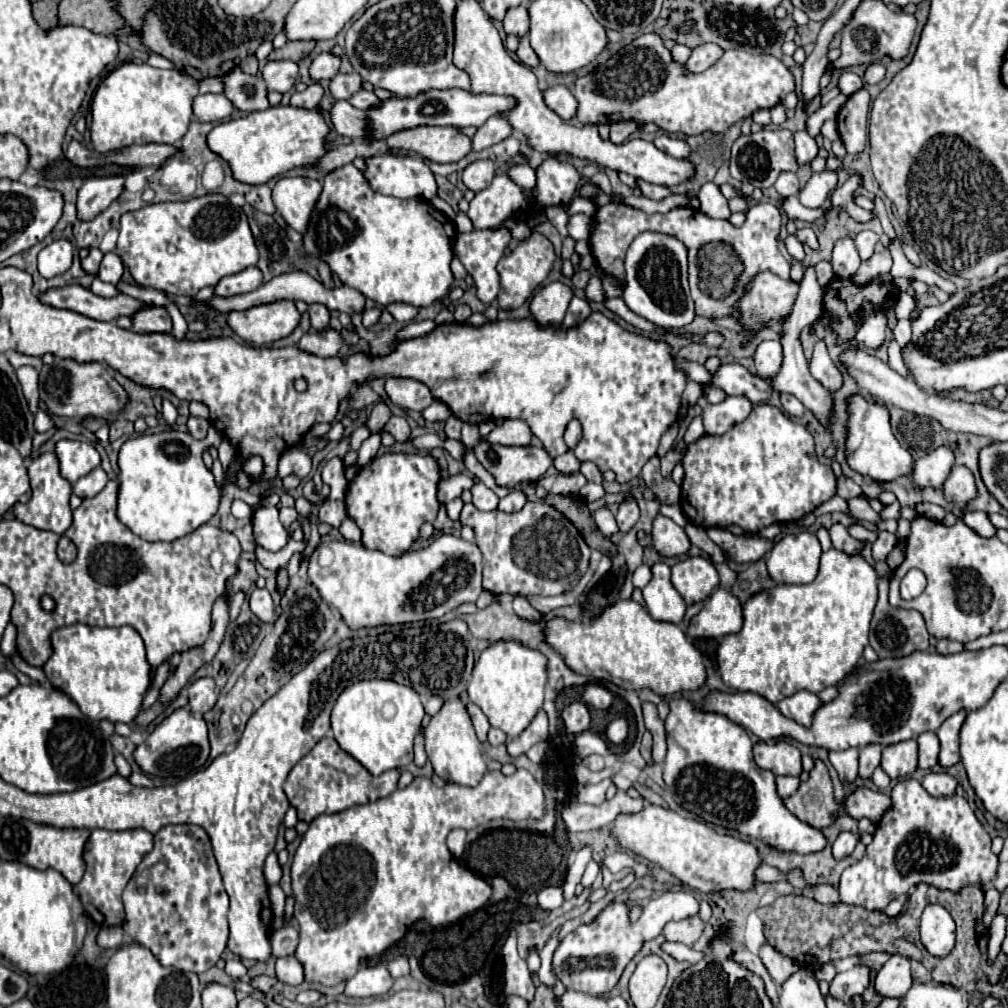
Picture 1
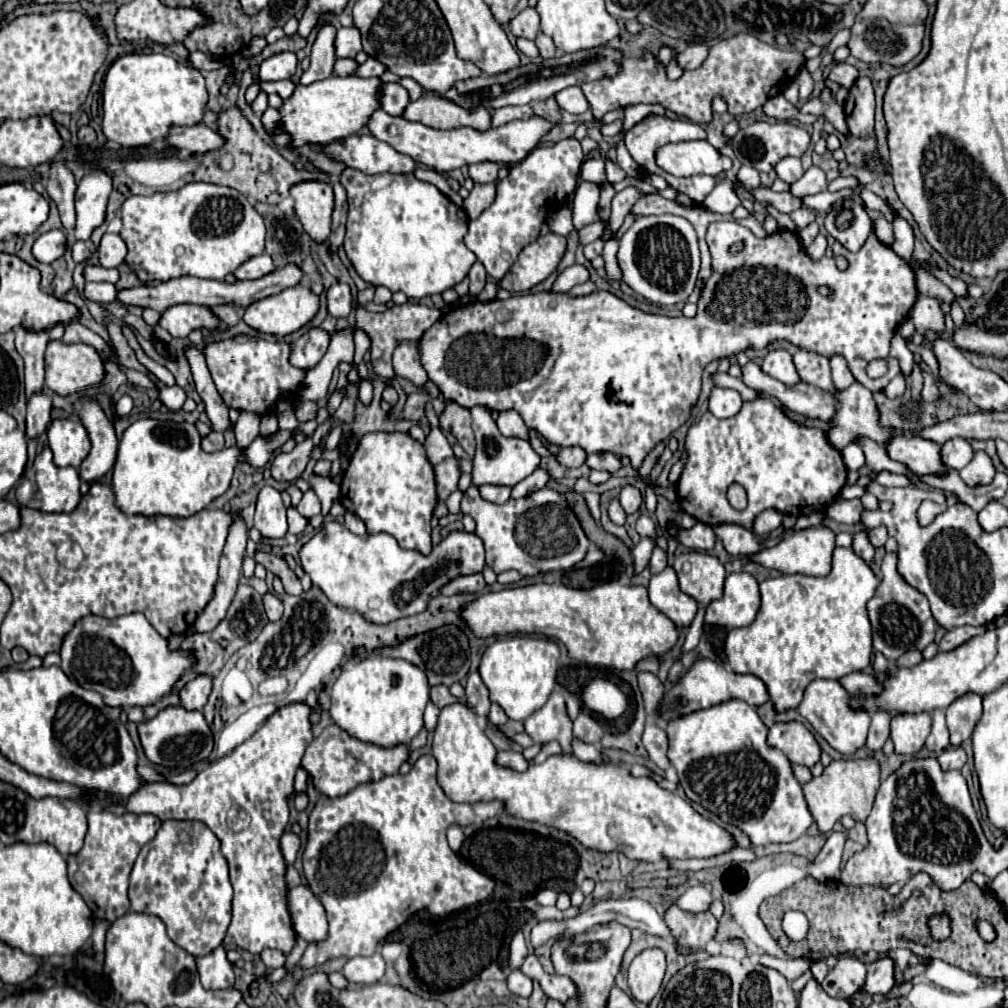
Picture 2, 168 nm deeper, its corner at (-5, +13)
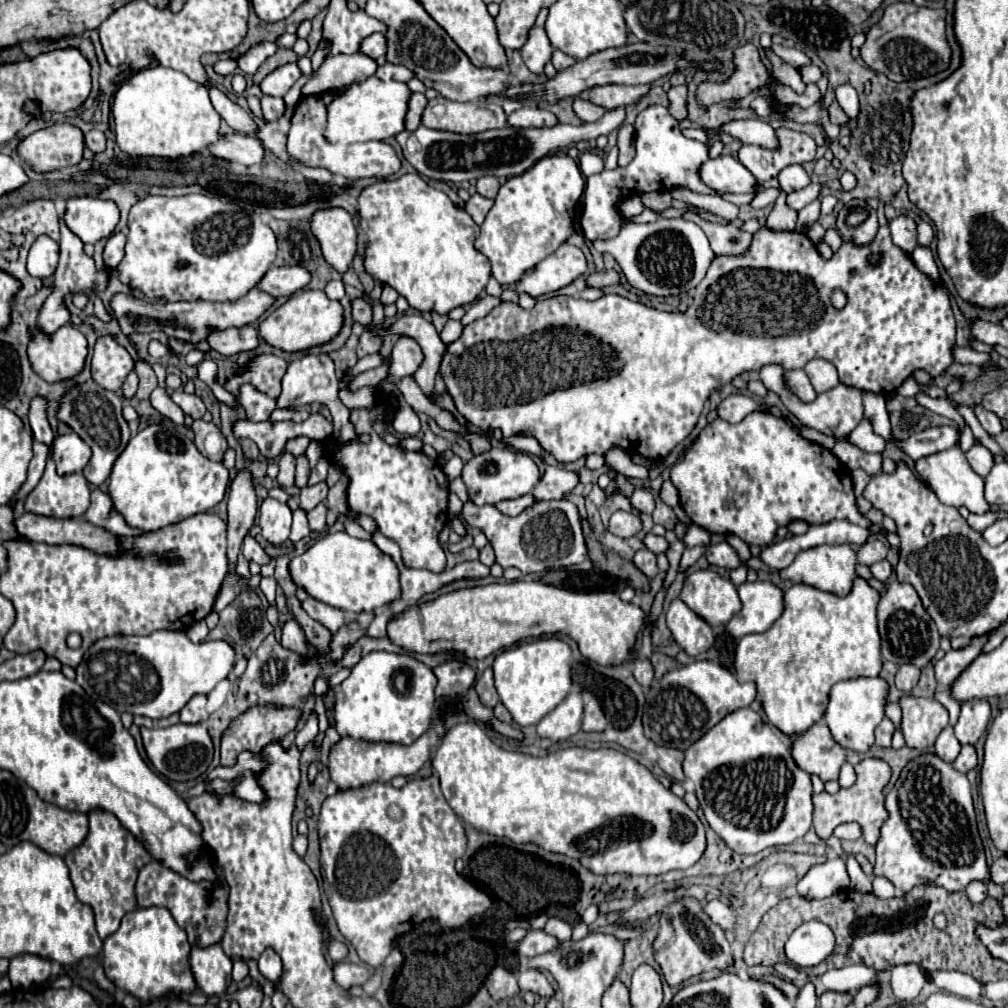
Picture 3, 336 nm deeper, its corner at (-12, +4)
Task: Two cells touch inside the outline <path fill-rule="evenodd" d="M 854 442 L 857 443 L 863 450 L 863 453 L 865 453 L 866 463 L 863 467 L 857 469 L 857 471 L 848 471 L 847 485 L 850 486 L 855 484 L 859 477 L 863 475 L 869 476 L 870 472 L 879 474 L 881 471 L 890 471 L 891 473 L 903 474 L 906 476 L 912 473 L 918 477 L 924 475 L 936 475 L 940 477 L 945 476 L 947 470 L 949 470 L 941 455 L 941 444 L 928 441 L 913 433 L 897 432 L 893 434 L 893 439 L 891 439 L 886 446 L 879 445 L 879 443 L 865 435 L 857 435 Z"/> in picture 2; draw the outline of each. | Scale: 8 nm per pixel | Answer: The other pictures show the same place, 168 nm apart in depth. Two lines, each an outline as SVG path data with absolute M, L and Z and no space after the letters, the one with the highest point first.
M897 432L886 445L889 457L903 463L915 476L945 476L948 467L941 455L941 444L913 433Z
M857 435L854 442L861 447L863 453L865 453L866 463L863 467L856 470L849 470L847 475L847 485L853 485L858 481L859 477L863 475L869 476L870 472L876 472L876 474L881 473L881 471L890 471L891 473L898 473L903 475L910 474L910 470L903 465L903 463L898 463L889 457L887 454L886 446L879 445L870 437L865 435Z

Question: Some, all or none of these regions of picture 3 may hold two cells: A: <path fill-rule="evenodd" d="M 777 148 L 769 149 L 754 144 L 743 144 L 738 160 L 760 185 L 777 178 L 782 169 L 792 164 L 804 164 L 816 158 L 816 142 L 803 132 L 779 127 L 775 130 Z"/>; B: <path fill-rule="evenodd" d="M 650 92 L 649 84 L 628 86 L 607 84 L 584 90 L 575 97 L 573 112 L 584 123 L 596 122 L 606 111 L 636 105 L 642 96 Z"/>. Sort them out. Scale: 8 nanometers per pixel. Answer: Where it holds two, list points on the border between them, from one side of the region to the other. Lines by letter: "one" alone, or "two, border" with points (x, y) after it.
A: one
B: two, border (579, 95), (582, 99), (591, 101), (606, 110)

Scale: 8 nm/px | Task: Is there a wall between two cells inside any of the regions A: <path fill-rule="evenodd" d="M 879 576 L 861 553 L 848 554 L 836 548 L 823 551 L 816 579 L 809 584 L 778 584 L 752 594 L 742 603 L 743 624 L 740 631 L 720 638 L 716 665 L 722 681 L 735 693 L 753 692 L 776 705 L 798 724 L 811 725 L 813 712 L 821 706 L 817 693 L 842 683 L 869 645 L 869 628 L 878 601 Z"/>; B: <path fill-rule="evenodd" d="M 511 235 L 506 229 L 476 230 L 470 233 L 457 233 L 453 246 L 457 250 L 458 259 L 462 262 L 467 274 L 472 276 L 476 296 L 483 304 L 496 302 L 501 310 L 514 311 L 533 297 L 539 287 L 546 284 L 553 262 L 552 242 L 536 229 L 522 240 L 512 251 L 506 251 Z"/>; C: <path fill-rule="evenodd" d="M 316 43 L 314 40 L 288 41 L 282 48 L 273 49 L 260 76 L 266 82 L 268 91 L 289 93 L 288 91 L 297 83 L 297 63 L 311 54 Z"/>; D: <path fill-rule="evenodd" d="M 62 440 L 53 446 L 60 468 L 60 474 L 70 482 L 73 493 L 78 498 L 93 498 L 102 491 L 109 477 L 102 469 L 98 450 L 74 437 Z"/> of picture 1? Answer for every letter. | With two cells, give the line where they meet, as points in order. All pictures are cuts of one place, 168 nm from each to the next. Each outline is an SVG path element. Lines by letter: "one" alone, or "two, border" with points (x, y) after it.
A: two, border (816, 693), (807, 689), (800, 689), (780, 699), (776, 704)
B: two, border (506, 251), (495, 265), (500, 289), (496, 296), (496, 301)
C: two, border (268, 61), (270, 59), (292, 59), (297, 62)
D: two, border (99, 467), (95, 467), (82, 475), (71, 485)

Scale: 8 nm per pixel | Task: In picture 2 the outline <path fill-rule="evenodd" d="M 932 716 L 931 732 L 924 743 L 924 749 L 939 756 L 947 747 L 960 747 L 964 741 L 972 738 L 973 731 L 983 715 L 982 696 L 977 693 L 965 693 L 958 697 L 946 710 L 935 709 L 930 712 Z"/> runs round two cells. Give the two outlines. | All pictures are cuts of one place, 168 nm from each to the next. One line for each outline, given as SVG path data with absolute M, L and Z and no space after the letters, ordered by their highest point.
M965 693L958 697L946 709L946 724L950 731L950 746L960 747L964 741L972 738L973 731L983 715L982 696L977 693Z
M935 709L930 712L932 716L931 732L924 743L924 749L939 756L942 751L950 747L950 731L946 724L946 710Z

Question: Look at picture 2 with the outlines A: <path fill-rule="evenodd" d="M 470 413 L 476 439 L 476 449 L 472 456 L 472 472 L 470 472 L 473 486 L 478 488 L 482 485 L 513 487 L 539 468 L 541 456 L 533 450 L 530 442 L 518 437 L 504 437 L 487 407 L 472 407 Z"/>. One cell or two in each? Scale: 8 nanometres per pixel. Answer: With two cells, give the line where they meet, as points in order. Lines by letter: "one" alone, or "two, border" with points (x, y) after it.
A: one

